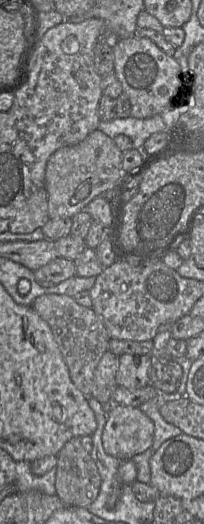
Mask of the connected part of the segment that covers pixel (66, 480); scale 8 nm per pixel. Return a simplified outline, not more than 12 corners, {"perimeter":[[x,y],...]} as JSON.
{"perimeter":[[80,437],[57,455],[56,493],[65,507],[87,507],[101,477]]}

